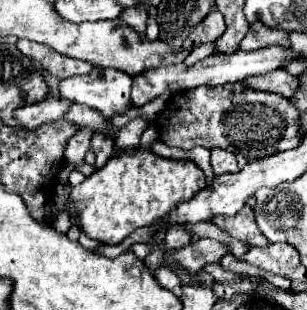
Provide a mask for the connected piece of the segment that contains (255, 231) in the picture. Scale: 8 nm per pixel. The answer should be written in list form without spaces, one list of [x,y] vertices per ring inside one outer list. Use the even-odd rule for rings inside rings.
[[[245,206],[239,214],[231,216],[231,218],[219,218],[215,220],[221,224],[221,228],[227,228],[225,224],[229,224],[229,234],[241,242],[245,242],[247,246],[267,246],[269,240],[263,238],[257,222],[255,222],[255,216],[253,216],[253,210],[249,206]]]

